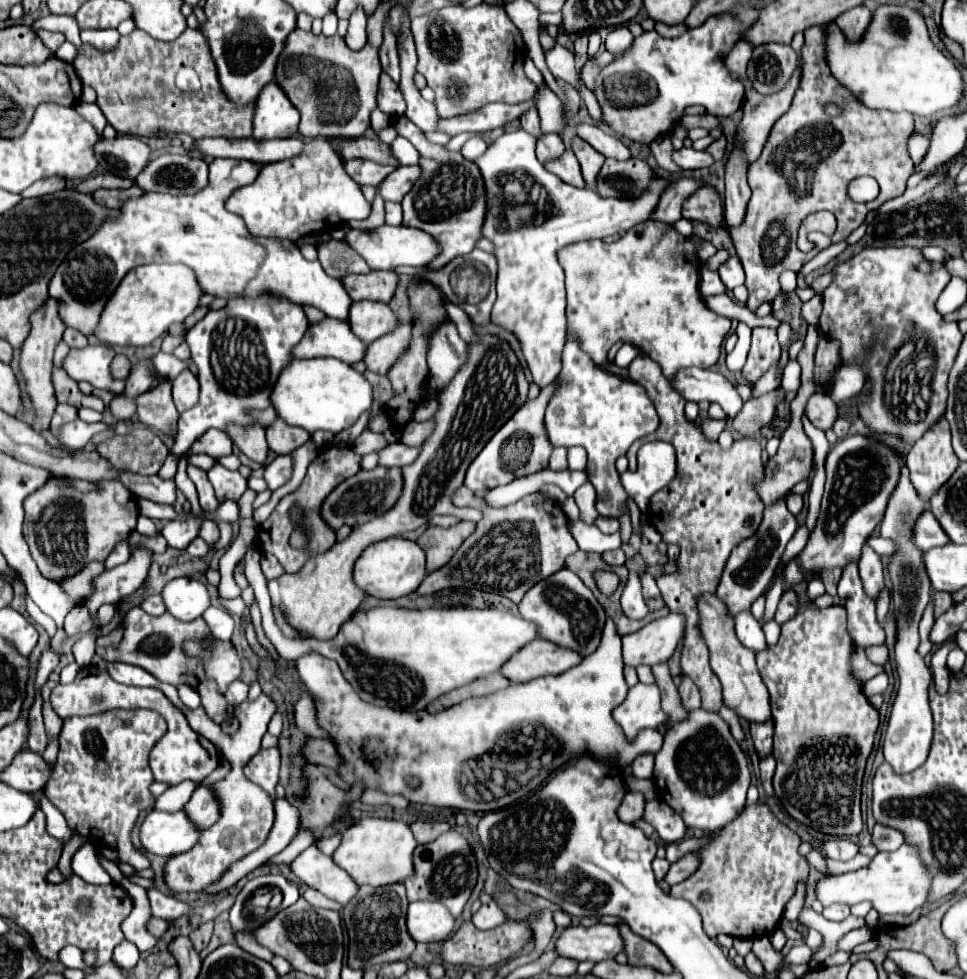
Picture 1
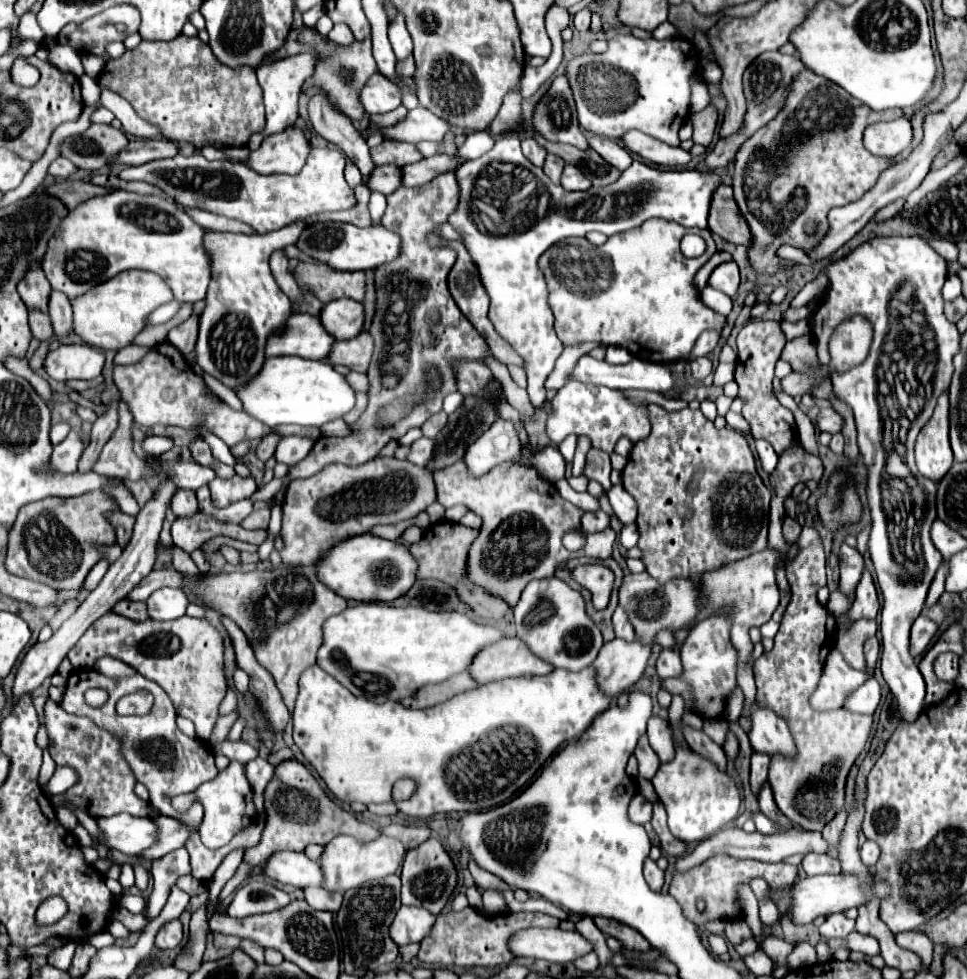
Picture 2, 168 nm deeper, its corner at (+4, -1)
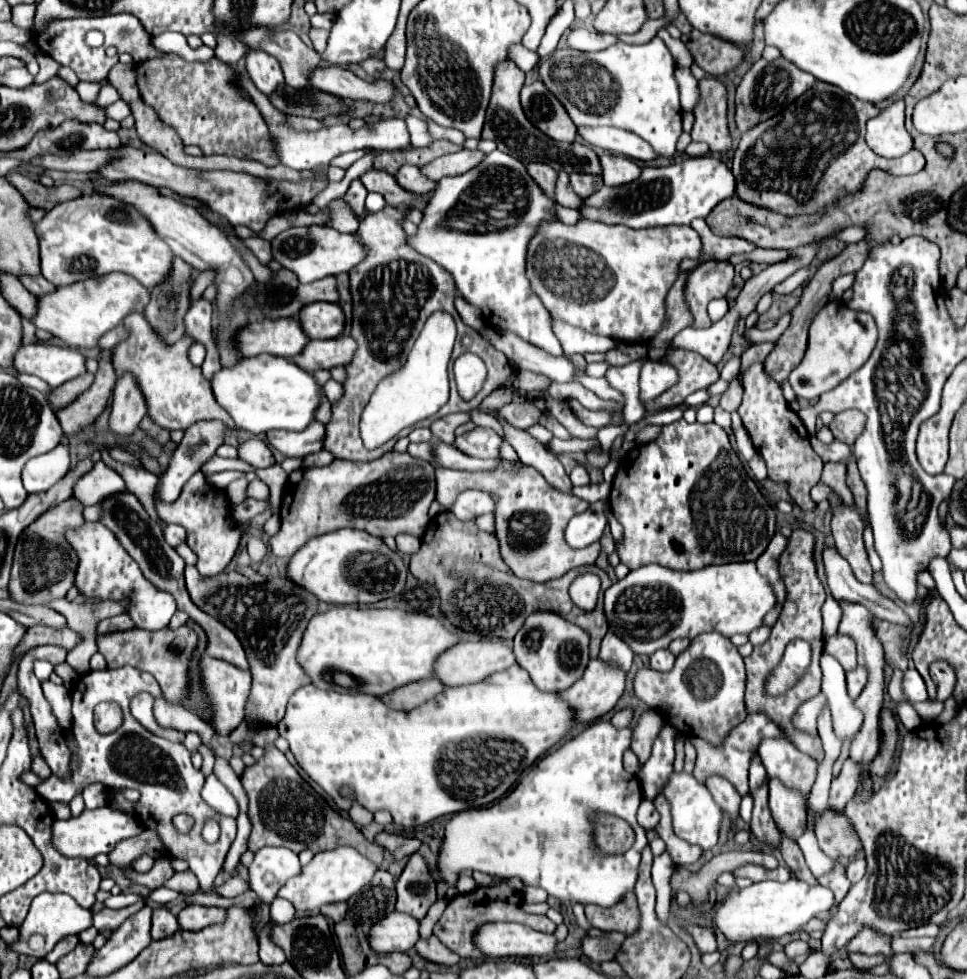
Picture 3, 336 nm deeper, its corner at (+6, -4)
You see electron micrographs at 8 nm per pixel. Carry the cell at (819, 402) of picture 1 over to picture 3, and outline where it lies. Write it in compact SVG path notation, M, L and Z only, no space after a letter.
M845 410L835 414L835 418L829 424L829 430L833 432L833 436L841 442L847 442L849 446L853 446L855 438L861 434L863 430L863 414L859 414L859 410Z

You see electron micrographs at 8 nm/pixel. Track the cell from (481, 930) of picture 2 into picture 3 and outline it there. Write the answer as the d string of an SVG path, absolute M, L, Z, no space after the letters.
M505 884L499 886L489 886L489 888L479 888L471 894L459 894L455 896L449 906L445 908L443 916L439 918L439 922L433 928L433 934L441 940L441 944L445 944L449 950L453 950L455 954L459 954L461 958L467 960L483 960L487 958L473 942L473 936L477 932L479 926L489 924L489 922L519 922L519 924L527 924L529 928L539 928L541 932L555 932L555 924L547 918L547 916L535 916L535 914L525 914L521 910L521 894L517 890L511 890Z

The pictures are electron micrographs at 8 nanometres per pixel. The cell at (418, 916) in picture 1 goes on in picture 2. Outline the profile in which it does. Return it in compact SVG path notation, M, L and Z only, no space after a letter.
M401 907L389 925L391 939L403 947L415 941L423 941L435 923L435 915L423 907Z

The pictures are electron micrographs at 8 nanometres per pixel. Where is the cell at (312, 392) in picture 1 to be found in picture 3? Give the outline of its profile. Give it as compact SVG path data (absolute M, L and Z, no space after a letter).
M261 354L259 358L243 358L231 370L219 370L211 380L217 402L231 414L235 424L251 434L265 434L269 430L305 430L321 404L323 386L315 376L293 360Z

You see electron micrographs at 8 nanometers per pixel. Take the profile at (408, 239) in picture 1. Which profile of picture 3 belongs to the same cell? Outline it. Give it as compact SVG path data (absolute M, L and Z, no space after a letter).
M303 226L289 228L271 240L275 260L297 274L299 282L315 282L325 276L337 276L341 272L349 272L367 256L367 246L359 238L359 234L345 234L331 226Z

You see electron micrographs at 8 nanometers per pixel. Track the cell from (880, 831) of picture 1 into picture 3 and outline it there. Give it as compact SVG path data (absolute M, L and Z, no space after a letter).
M853 858L849 862L849 866L847 866L847 878L851 880L851 884L859 882L865 876L865 868L867 868L865 858Z

